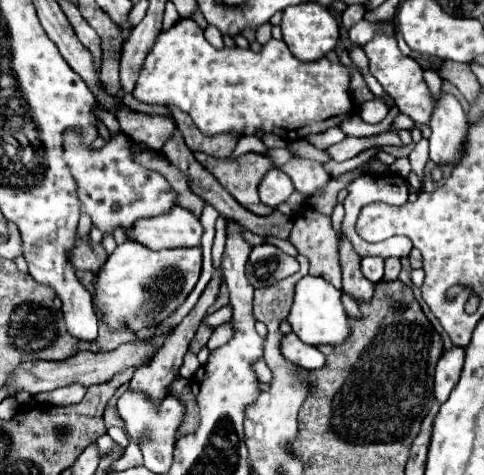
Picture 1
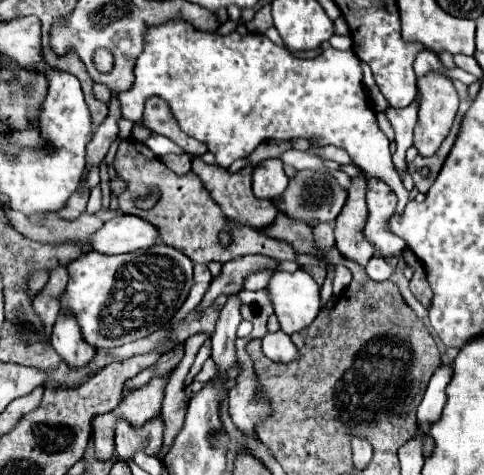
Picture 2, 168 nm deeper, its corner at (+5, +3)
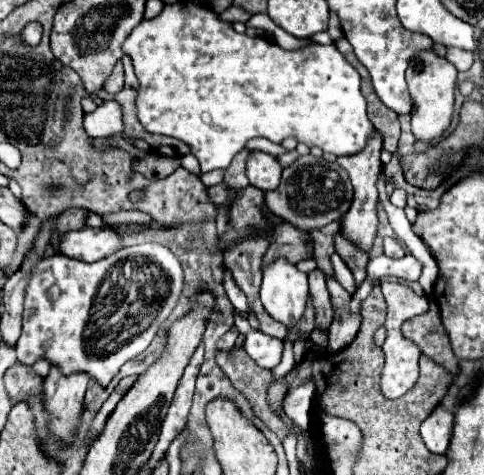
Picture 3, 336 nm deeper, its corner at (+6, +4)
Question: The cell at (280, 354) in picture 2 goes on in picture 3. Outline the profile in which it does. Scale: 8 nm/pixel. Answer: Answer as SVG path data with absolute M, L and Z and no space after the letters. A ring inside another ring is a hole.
M235 311L235 327L245 335L243 341L243 349L255 359L257 365L265 367L265 369L273 369L281 363L281 355L283 355L283 341L277 337L269 337L261 331L253 331L247 323L245 317L241 317L241 313Z

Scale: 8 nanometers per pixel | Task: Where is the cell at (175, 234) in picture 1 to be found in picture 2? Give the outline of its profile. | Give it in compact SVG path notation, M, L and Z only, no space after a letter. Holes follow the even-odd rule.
M116 216L108 220L94 236L90 236L90 250L98 254L124 254L140 248L150 248L158 238L158 230L138 216Z

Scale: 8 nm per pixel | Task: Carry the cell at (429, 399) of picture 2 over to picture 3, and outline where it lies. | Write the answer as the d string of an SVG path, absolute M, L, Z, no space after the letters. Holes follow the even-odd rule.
M437 405L429 413L429 417L423 419L421 437L429 451L441 453L441 455L447 451L447 443L451 439L451 419L453 419L453 413L449 409L443 409L441 405Z

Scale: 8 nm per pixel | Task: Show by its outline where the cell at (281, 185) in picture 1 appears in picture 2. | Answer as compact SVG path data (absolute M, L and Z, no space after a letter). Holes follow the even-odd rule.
M278 158L264 160L254 168L252 188L258 198L272 200L280 196L288 186L288 176L282 170L282 162Z

